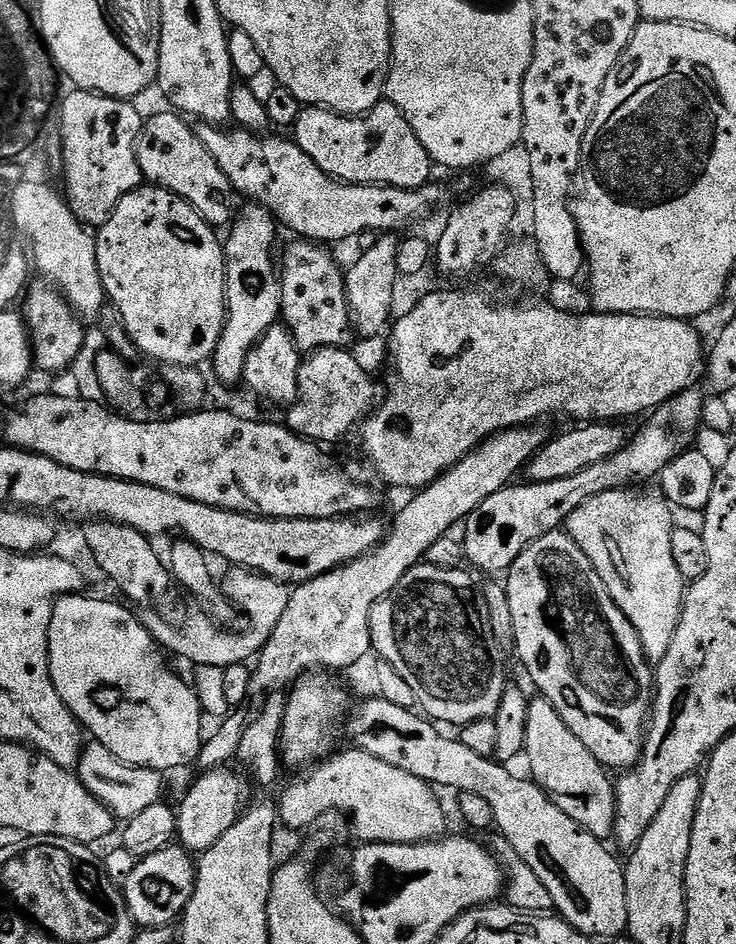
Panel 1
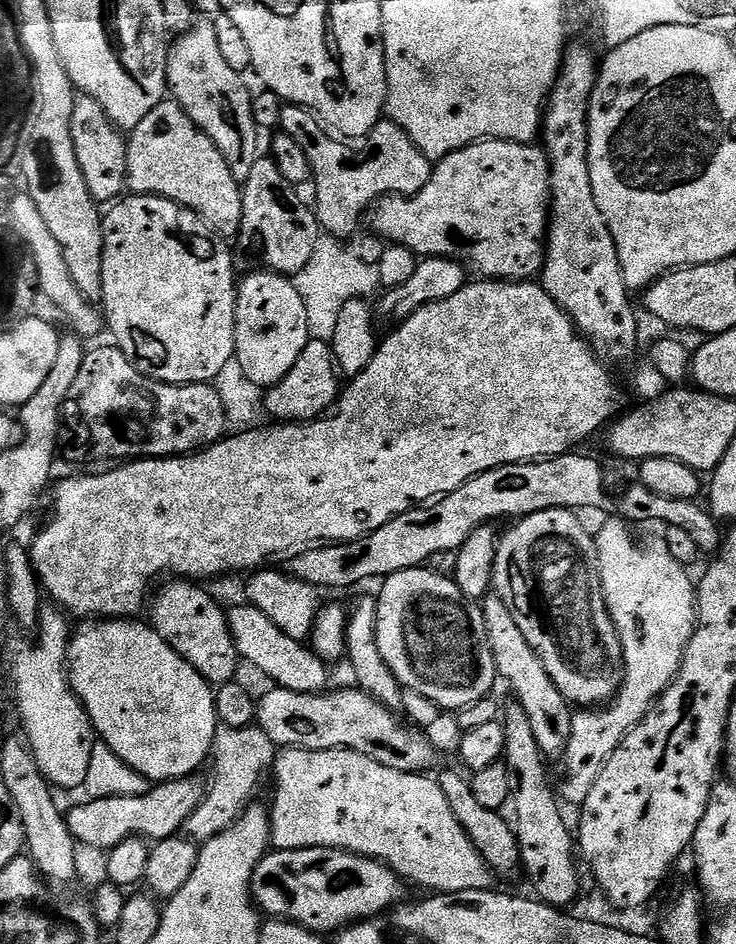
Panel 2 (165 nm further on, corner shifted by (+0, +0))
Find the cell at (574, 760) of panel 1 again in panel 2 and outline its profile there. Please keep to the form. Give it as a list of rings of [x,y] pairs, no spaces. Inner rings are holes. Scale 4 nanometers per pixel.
[[[489,594],[482,601],[486,618],[486,634],[490,638],[490,646],[496,655],[496,671],[499,679],[512,687],[515,701],[520,704],[530,720],[534,739],[538,742],[543,755],[559,757],[568,745],[570,726],[574,715],[568,699],[554,686],[550,674],[546,674],[546,666],[538,658],[536,651],[526,642],[526,634],[518,630],[518,622],[514,622],[514,614],[510,614],[510,606],[502,602],[502,598]]]

